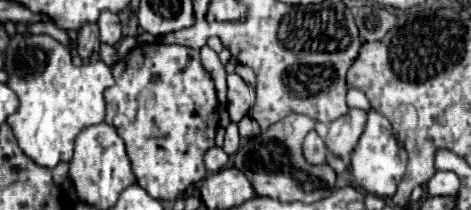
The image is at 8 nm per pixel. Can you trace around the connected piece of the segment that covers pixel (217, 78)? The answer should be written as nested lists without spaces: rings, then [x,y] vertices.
[[[204,45],[204,47],[200,49],[200,57],[202,57],[204,69],[212,75],[212,79],[214,79],[214,83],[216,83],[218,101],[220,101],[220,107],[224,109],[224,105],[226,105],[226,71],[224,71],[224,65],[220,63],[218,53],[212,51],[208,45]]]

